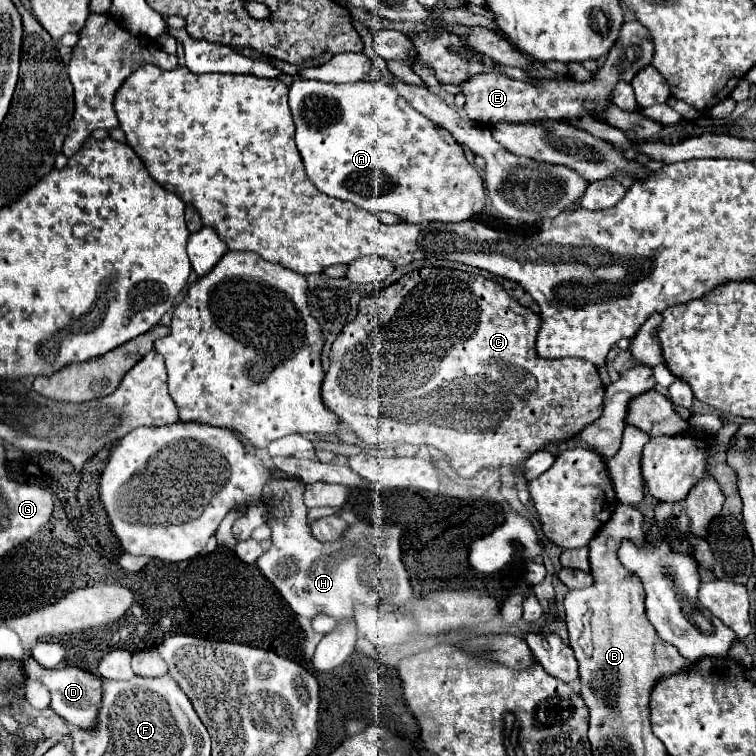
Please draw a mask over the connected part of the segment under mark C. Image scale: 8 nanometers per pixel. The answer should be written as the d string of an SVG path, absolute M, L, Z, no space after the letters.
M422 268L408 272L392 286L382 288L380 292L366 296L360 300L360 310L348 326L336 336L332 348L330 348L330 368L322 382L322 402L328 406L328 410L334 410L334 414L340 418L342 424L350 432L354 432L362 442L370 446L388 444L388 442L408 442L408 444L430 444L440 448L448 458L452 468L462 476L470 478L480 468L500 468L500 466L514 466L522 458L530 456L532 452L540 450L550 440L568 440L574 434L578 434L586 424L594 422L602 414L602 396L604 396L604 384L598 376L598 370L592 362L580 360L580 358L558 358L548 360L540 358L536 354L536 338L542 326L542 318L532 312L530 308L520 306L514 298L508 296L508 292L494 280L488 280L480 274L470 274L462 270L450 270L450 268Z

